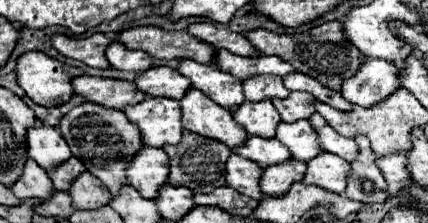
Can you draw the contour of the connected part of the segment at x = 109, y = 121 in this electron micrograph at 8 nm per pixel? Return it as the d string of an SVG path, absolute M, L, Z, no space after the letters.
M84 103L62 117L58 131L68 141L72 155L80 159L84 167L112 191L112 195L120 193L120 189L128 185L124 167L144 145L140 141L140 129L136 129L136 125L132 125L122 111L108 109L96 103Z

